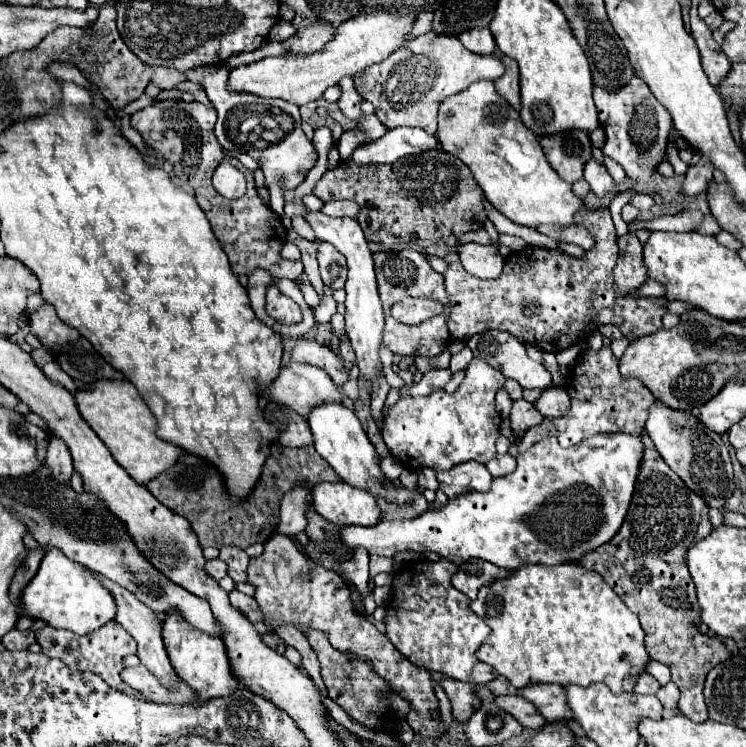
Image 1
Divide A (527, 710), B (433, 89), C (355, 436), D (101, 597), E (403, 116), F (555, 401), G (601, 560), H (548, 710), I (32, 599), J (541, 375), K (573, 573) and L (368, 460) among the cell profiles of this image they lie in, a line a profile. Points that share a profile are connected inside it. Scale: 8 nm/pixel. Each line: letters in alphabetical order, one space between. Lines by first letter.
A
B E
C L
D I
F
G
H
J
K

